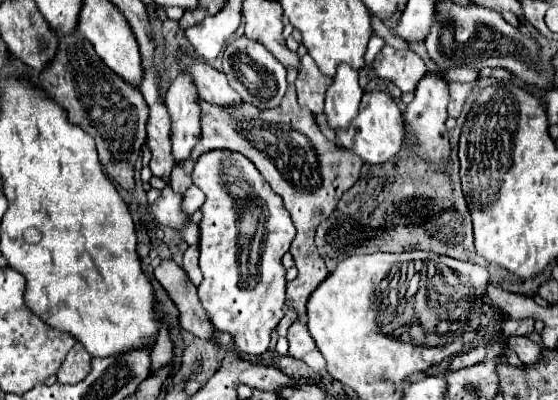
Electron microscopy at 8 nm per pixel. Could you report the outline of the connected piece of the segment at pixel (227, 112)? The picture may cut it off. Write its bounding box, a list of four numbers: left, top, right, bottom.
[193,85,363,317]

